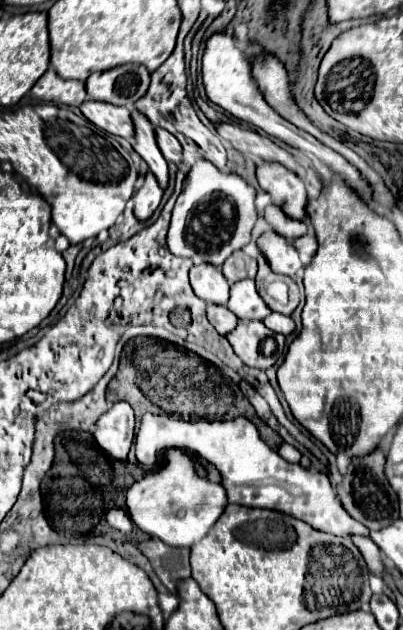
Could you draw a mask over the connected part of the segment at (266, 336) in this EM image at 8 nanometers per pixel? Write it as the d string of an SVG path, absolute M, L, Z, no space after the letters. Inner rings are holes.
M260 320L238 322L226 338L236 356L250 368L268 370L282 358L284 336L268 330Z

